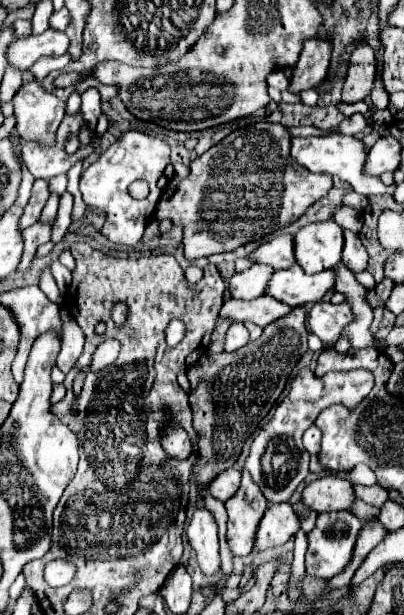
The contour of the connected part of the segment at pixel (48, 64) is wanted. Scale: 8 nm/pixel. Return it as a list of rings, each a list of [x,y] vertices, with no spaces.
[[[66,53],[64,57],[40,59],[40,61],[30,69],[30,73],[34,75],[34,79],[36,79],[36,81],[42,81],[50,71],[60,71],[60,69],[64,69],[68,63],[70,63],[70,55],[68,55],[68,53]]]

